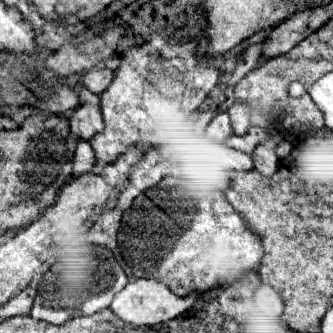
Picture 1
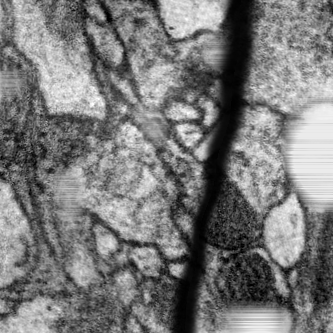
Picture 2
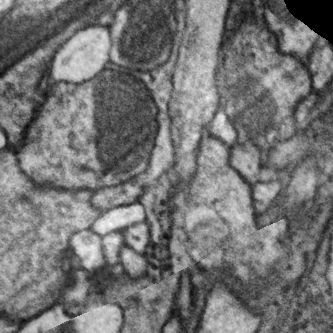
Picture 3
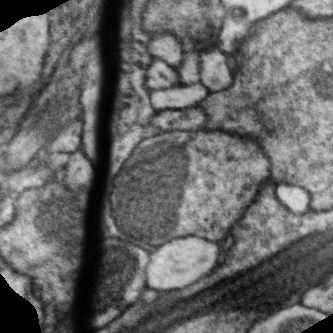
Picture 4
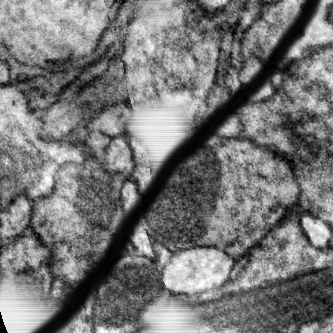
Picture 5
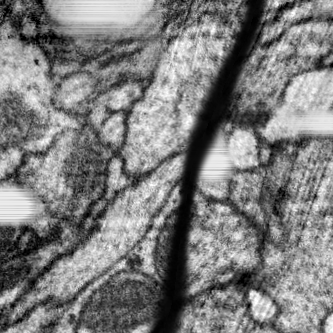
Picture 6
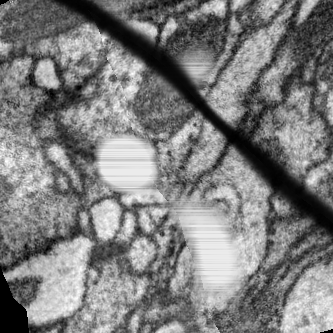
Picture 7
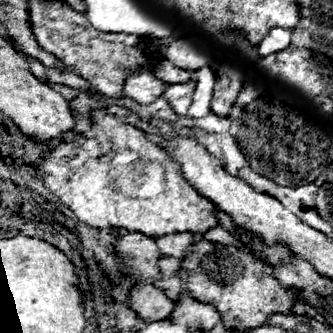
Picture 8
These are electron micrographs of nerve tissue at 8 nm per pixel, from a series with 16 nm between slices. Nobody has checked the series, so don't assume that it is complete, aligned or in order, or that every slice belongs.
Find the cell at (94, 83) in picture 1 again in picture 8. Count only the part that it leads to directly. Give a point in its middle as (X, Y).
(134, 249)

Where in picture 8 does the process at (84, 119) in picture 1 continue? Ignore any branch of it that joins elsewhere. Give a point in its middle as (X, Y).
(178, 244)

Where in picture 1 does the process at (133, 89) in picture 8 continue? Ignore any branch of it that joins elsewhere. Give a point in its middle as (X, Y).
(239, 116)

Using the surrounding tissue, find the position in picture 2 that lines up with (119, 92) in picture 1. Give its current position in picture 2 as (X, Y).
(121, 221)

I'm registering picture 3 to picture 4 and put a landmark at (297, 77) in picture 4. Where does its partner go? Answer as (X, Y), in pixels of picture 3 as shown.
(3, 255)

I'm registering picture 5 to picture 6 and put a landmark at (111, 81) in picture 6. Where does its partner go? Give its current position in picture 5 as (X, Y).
(93, 104)

